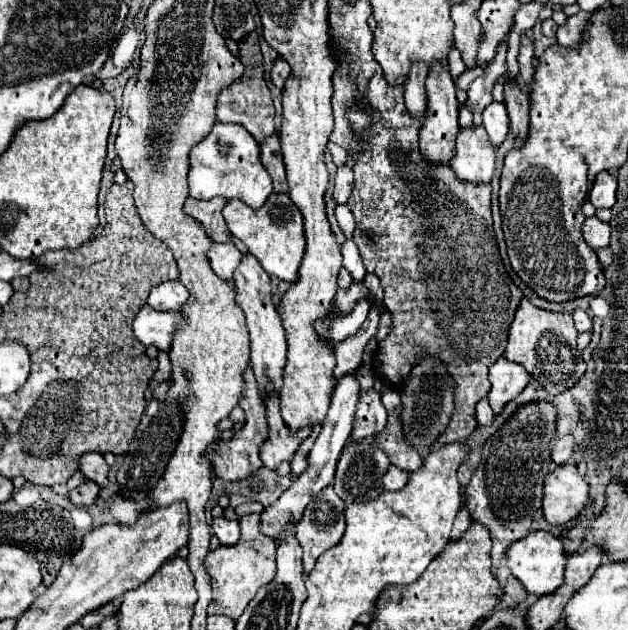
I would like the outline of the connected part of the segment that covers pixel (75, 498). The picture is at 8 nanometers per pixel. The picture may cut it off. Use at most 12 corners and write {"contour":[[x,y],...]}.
{"contour":[[85,480],[69,490],[69,500],[77,506],[95,504],[97,484]]}

